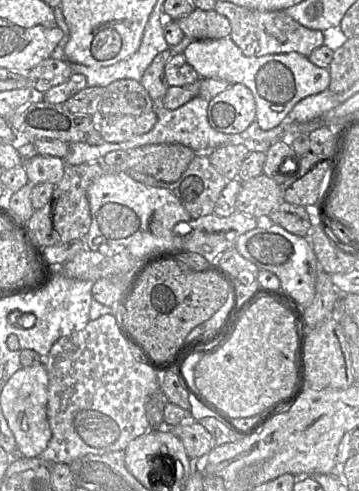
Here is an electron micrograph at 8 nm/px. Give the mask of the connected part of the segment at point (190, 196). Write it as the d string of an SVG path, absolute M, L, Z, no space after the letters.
M196 154L180 178L173 183L158 181L154 177L134 169L129 170L127 173L137 182L169 190L185 207L192 219L213 214L215 204L228 182L228 180L212 166L207 154Z

